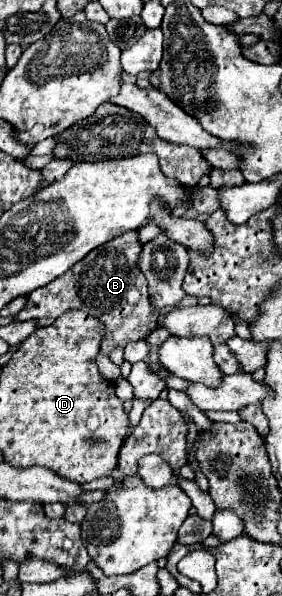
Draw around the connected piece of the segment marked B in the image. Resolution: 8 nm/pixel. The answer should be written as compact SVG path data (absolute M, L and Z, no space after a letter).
M138 230L116 236L112 242L106 242L104 246L88 252L76 266L72 266L54 282L34 290L28 296L28 304L24 306L24 310L16 314L16 320L36 318L40 326L48 326L66 310L80 308L106 324L102 340L102 354L106 356L116 348L124 348L132 340L146 338L156 328L158 312L150 306L146 278L136 266L140 250L142 242L138 240Z

